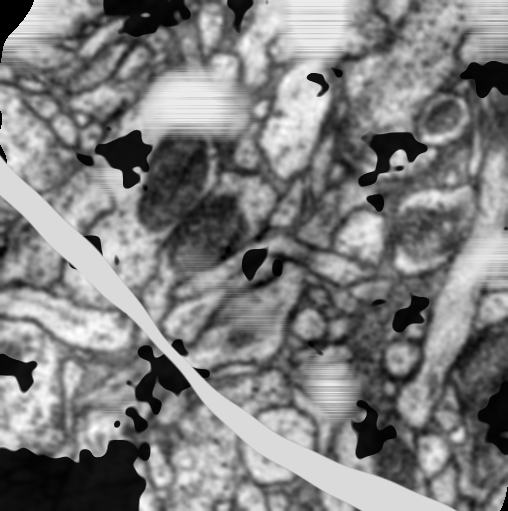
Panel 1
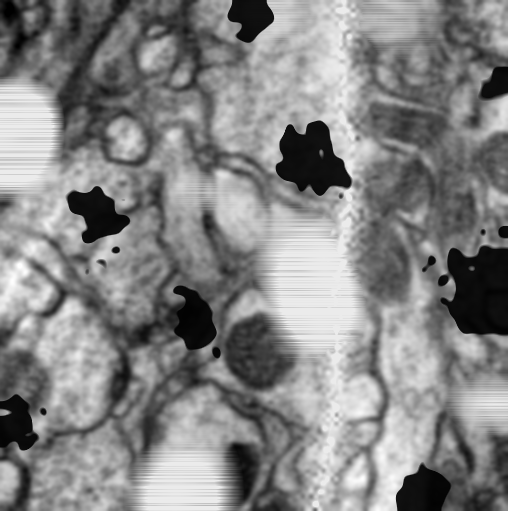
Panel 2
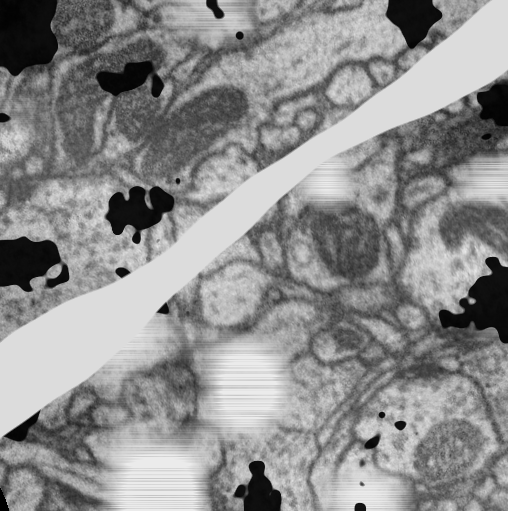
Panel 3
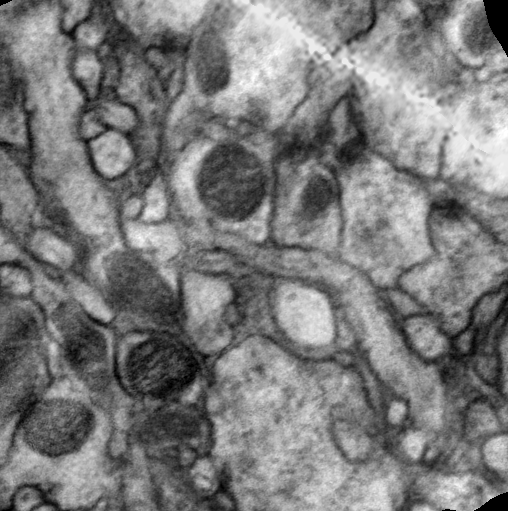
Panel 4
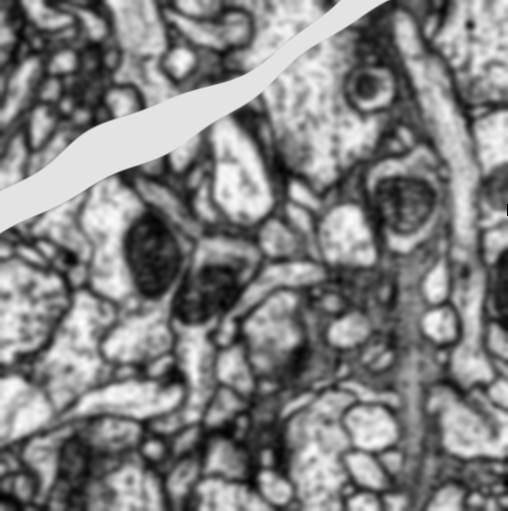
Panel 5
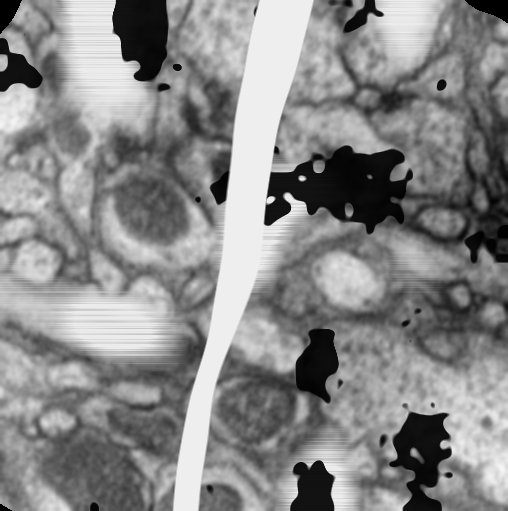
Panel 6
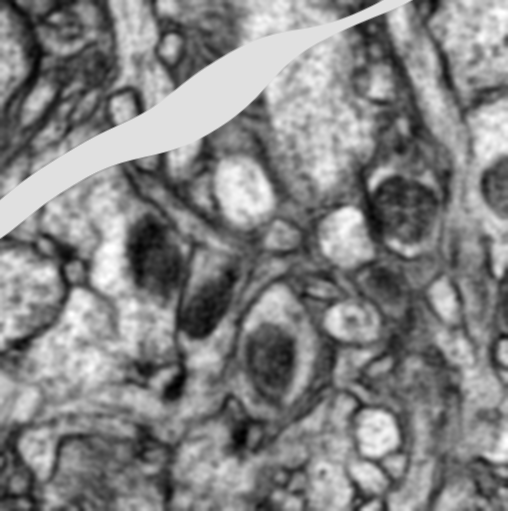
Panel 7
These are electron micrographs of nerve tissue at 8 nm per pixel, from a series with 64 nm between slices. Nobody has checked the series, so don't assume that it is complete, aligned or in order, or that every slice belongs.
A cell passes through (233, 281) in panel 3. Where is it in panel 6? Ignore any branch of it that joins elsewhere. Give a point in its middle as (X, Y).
(346, 281)

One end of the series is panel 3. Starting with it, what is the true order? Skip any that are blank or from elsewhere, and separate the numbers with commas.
3, 2, 4, 6, 7, 5, 1

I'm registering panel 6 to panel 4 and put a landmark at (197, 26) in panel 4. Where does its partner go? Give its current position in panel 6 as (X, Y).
(35, 113)

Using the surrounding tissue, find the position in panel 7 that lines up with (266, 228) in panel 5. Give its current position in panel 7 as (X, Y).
(264, 224)

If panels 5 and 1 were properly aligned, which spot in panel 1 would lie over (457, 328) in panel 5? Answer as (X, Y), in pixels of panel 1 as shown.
(416, 377)

